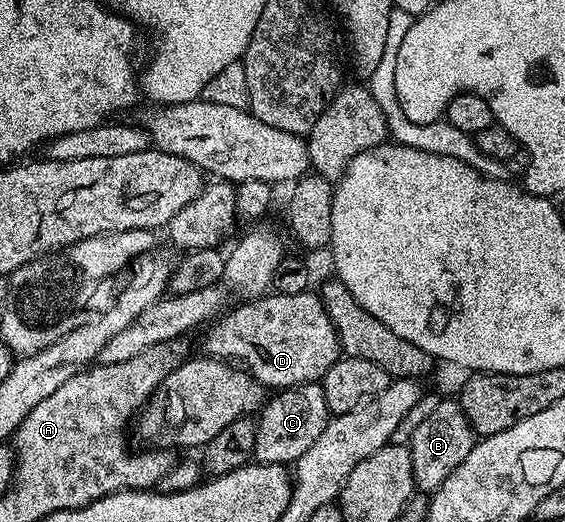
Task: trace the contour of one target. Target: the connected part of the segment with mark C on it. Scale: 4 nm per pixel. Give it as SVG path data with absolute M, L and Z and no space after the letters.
M321 382L305 383L303 387L287 387L275 395L278 395L275 399L265 400L257 416L253 458L294 465L300 457L304 457L304 453L308 453L308 449L312 449L312 444L330 423L332 416L328 401L324 397Z

